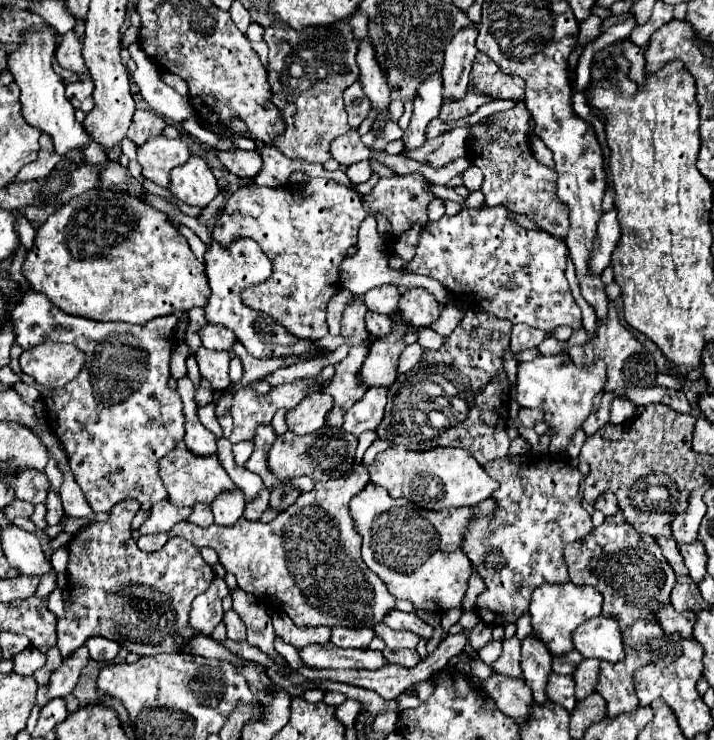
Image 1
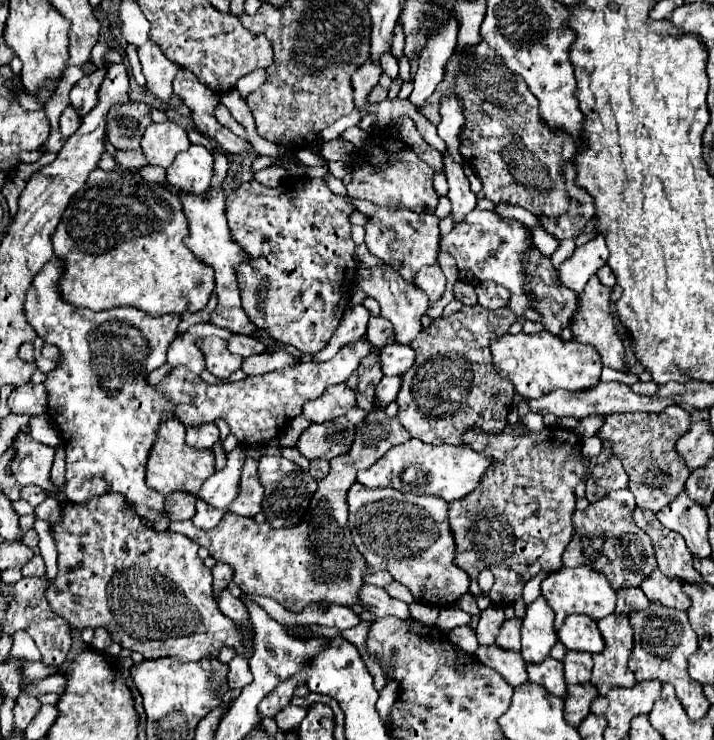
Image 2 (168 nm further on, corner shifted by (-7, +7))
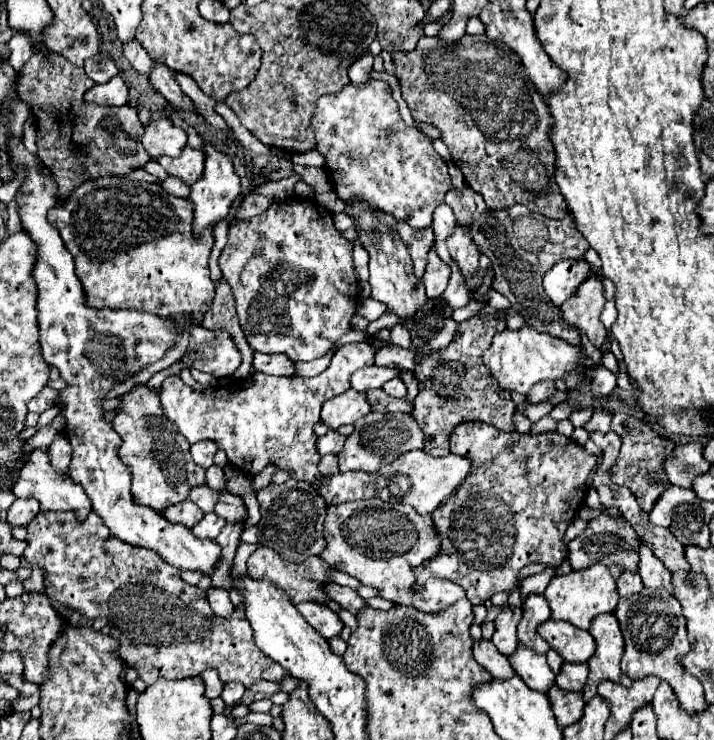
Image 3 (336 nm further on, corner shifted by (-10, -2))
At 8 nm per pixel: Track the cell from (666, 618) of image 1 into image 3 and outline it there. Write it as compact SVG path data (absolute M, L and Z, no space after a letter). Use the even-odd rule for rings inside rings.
M640 545L640 571L638 573L642 577L644 587L666 589L668 593L672 593L672 583L670 583L672 573L660 563L660 559L646 545Z

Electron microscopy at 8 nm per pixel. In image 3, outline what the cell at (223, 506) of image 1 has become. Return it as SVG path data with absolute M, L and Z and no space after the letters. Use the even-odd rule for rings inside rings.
M206 485L204 487L196 487L192 493L188 493L188 499L194 505L198 505L202 509L202 513L214 511L214 505L216 505L218 497L220 497L220 493L214 491L214 489L210 489L210 487L206 487Z

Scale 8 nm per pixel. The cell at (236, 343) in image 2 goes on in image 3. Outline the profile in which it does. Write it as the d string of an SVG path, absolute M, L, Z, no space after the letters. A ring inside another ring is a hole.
M254 353L254 369L266 375L276 375L276 377L292 377L296 375L294 363L286 355L264 355L264 353Z

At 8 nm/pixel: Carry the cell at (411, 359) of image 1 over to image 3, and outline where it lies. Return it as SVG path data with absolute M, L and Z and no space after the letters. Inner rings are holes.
M364 367L352 373L350 379L350 389L354 391L368 391L368 389L376 389L382 387L386 381L394 379L398 375L398 369L384 369L384 367Z

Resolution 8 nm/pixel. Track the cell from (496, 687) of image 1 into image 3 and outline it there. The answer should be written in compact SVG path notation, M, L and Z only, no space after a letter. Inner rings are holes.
M480 639L480 641L474 641L472 645L472 653L474 653L474 659L496 679L508 679L514 675L510 663L508 663L508 657L500 655L500 651L494 647L492 641L488 639Z

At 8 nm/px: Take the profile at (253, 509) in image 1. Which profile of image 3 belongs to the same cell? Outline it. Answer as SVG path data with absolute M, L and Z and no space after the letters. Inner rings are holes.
M220 493L220 499L214 507L214 513L220 515L222 519L226 519L226 521L240 521L248 515L244 501L238 495L232 495L232 493L226 493L226 495Z

